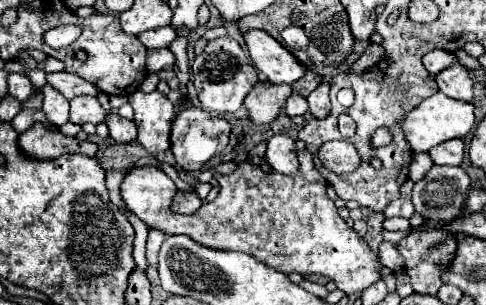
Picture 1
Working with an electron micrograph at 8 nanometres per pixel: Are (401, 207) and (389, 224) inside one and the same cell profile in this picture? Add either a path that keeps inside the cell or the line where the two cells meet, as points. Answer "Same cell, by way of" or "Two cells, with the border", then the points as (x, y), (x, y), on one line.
Two cells, with the border (387, 219), (395, 217), (404, 217), (406, 219), (411, 220)

